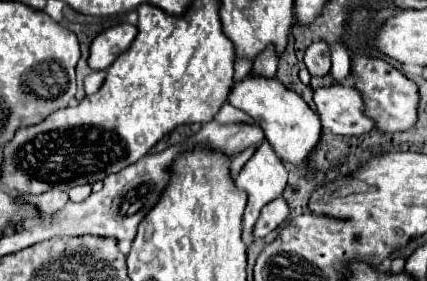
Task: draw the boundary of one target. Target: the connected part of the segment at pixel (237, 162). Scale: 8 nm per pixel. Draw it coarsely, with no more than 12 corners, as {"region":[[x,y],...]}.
{"region":[[258,146],[246,148],[232,158],[232,178],[242,170]]}

